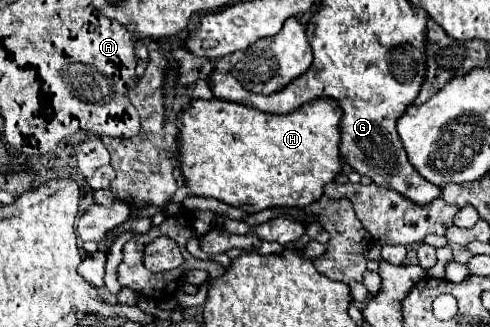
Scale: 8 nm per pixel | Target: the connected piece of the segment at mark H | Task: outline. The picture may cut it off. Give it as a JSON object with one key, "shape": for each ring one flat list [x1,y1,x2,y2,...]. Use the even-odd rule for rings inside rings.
{"shape":[[219,98,193,100,185,112,179,114,179,170,185,186,193,196,215,198,223,204,243,208,249,214,267,208,305,208,321,198,321,188,339,174,339,120,341,108,333,100,305,102,289,114,265,114,237,102]]}

